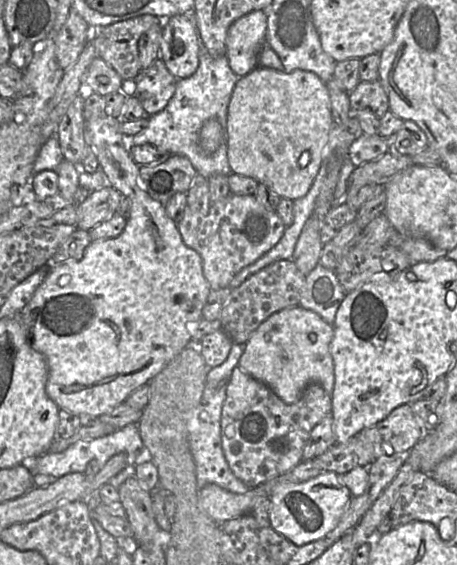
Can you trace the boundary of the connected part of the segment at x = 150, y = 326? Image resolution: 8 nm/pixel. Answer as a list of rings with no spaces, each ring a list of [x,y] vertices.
[[[106,116],[95,120],[85,120],[84,139],[97,157],[99,168],[104,172],[108,185],[115,188],[131,202],[131,214],[127,219],[122,233],[115,238],[95,240],[87,246],[84,256],[80,260],[68,259],[58,264],[50,264],[50,270],[45,279],[33,294],[31,300],[22,309],[19,319],[24,328],[31,347],[41,353],[48,367],[46,383],[47,395],[56,403],[59,409],[70,411],[78,416],[100,417],[110,413],[118,405],[125,402],[127,397],[137,388],[150,381],[160,373],[184,348],[192,344],[191,329],[202,316],[202,309],[211,291],[210,285],[203,274],[201,256],[182,240],[177,224],[165,211],[165,206],[151,198],[140,183],[139,168],[129,152],[127,138],[118,128],[118,120]]]

